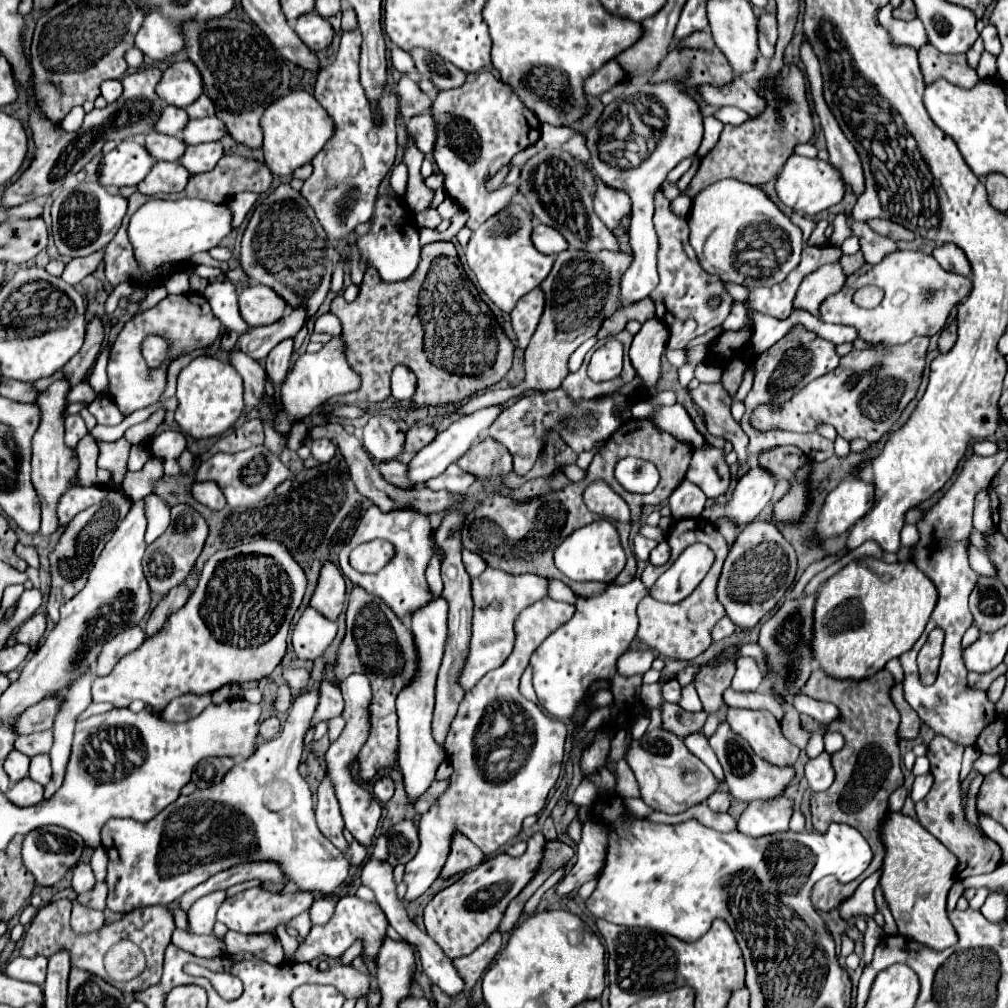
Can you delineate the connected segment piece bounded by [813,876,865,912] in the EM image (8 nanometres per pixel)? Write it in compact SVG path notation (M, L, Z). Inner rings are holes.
M859 876L857 880L849 882L849 884L841 884L837 878L823 878L815 884L813 888L813 904L817 910L823 910L823 912L829 912L833 908L837 908L845 898L849 898L855 888L863 882L865 876Z

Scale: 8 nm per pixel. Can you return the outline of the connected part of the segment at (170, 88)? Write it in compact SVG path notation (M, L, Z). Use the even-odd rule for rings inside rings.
M189 60L173 62L163 72L161 82L157 84L157 94L163 102L185 108L189 102L195 102L203 94L201 72Z

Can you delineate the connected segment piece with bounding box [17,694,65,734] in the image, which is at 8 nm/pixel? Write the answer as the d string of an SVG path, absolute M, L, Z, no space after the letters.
M57 694L53 698L41 700L37 706L31 706L27 712L21 714L17 720L17 732L19 734L31 734L53 726L53 714L57 714L57 706L61 706L63 694Z

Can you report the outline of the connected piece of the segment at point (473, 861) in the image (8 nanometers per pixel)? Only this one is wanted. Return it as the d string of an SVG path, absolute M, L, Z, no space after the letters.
M455 834L451 838L451 850L449 850L449 858L441 870L443 878L449 878L455 872L465 872L475 868L477 864L481 864L481 860L485 858L485 854L473 844L469 842L463 834Z

